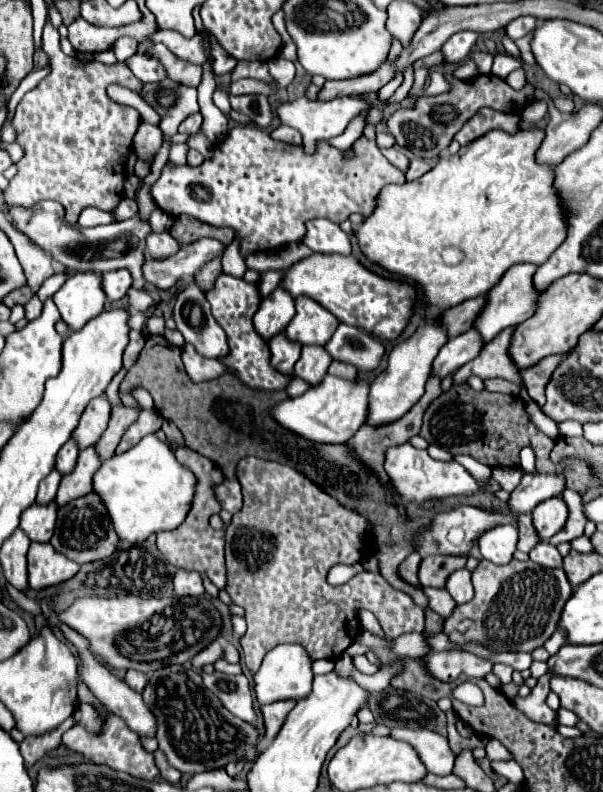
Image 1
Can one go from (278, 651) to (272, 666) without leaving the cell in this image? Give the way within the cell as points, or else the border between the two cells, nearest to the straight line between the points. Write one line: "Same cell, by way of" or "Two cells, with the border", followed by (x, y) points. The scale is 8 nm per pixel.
Same cell, by way of (278, 659)

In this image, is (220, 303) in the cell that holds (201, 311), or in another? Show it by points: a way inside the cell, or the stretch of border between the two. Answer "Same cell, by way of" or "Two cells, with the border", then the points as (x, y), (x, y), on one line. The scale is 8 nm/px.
Two cells, with the border (206, 293), (208, 303), (211, 303), (213, 316), (217, 324), (225, 331), (229, 345), (229, 353), (220, 359)

